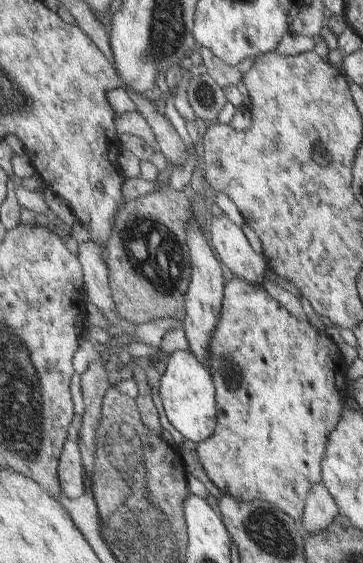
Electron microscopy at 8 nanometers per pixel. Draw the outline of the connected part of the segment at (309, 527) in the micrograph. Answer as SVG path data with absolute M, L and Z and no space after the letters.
M322 481L311 485L306 494L306 502L299 521L305 533L318 533L329 526L330 522L339 515L339 506L331 496Z

